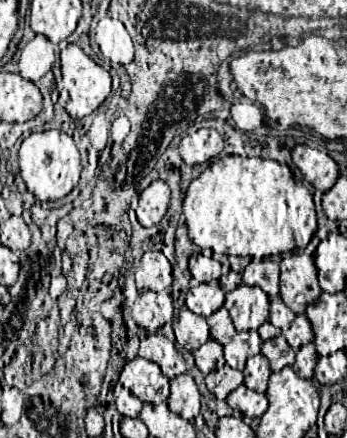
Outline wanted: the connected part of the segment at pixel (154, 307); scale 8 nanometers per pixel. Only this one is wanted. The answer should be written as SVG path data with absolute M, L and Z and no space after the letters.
M145 291L133 305L133 319L139 327L153 333L173 319L173 303L169 291Z

